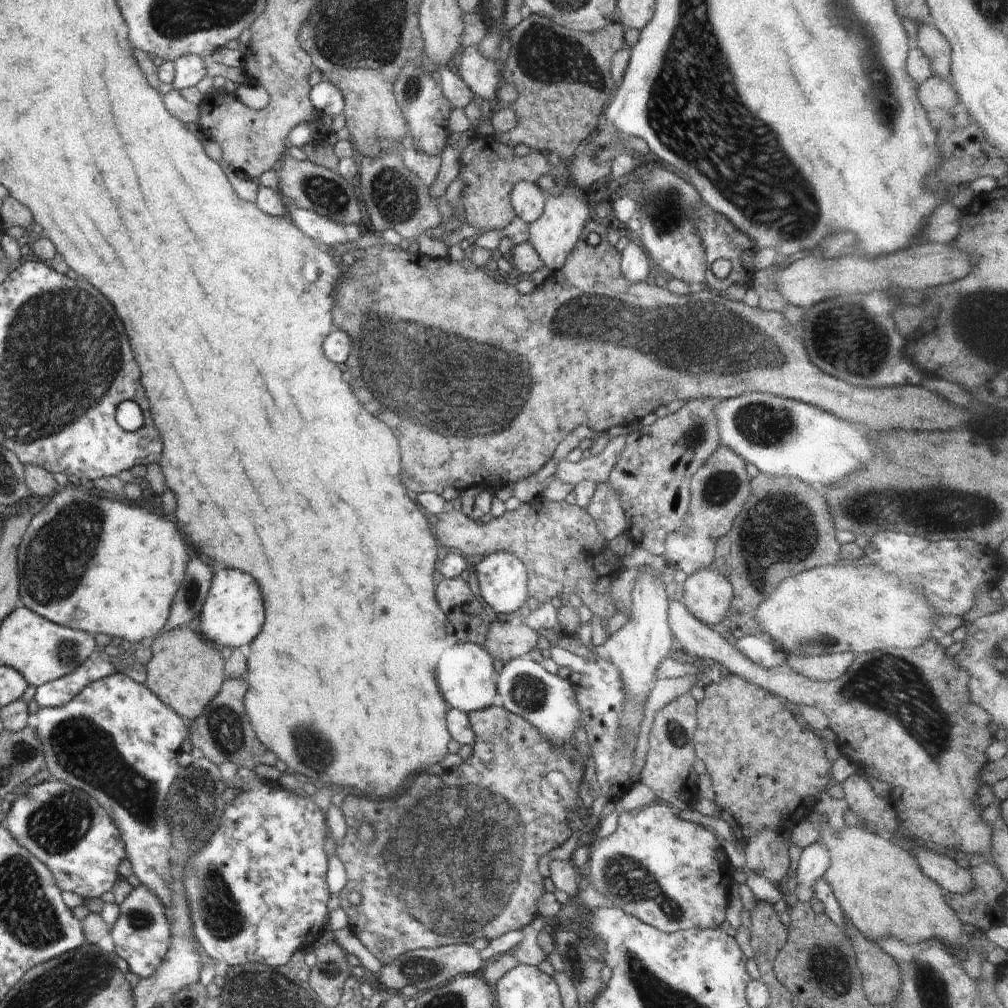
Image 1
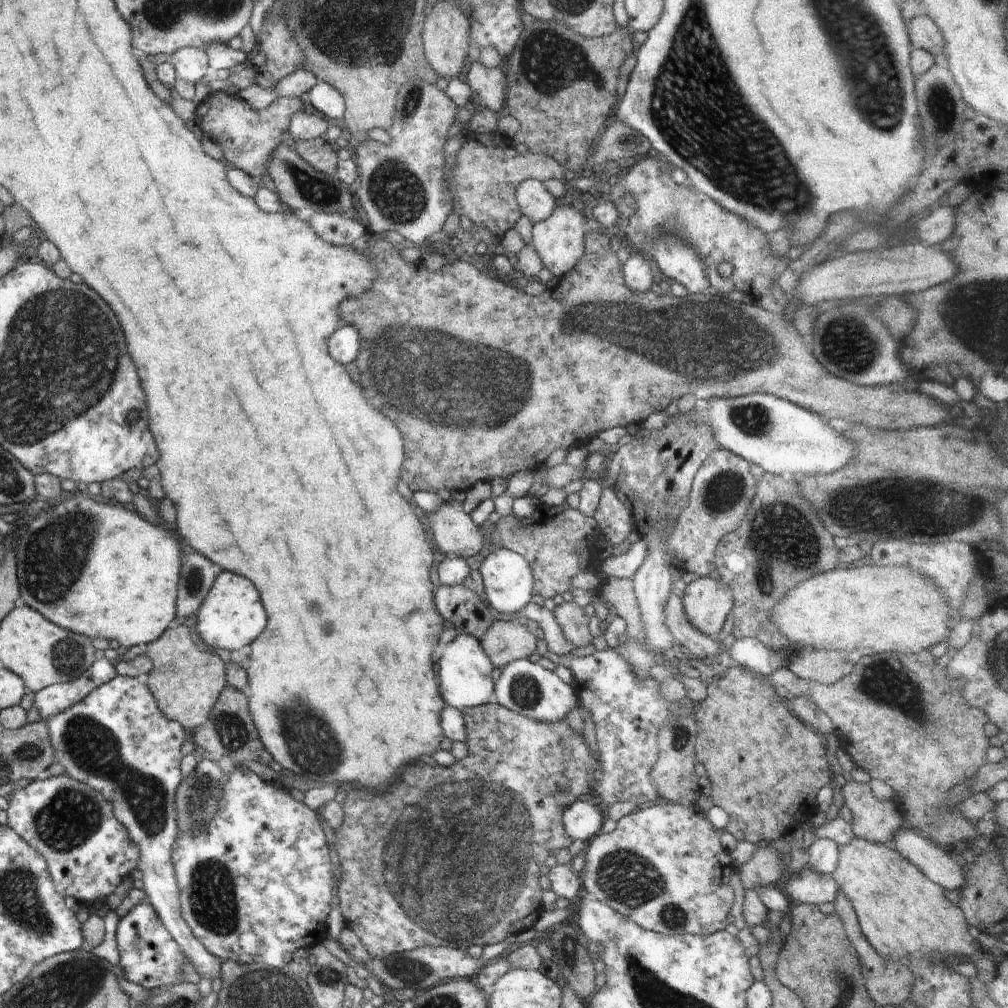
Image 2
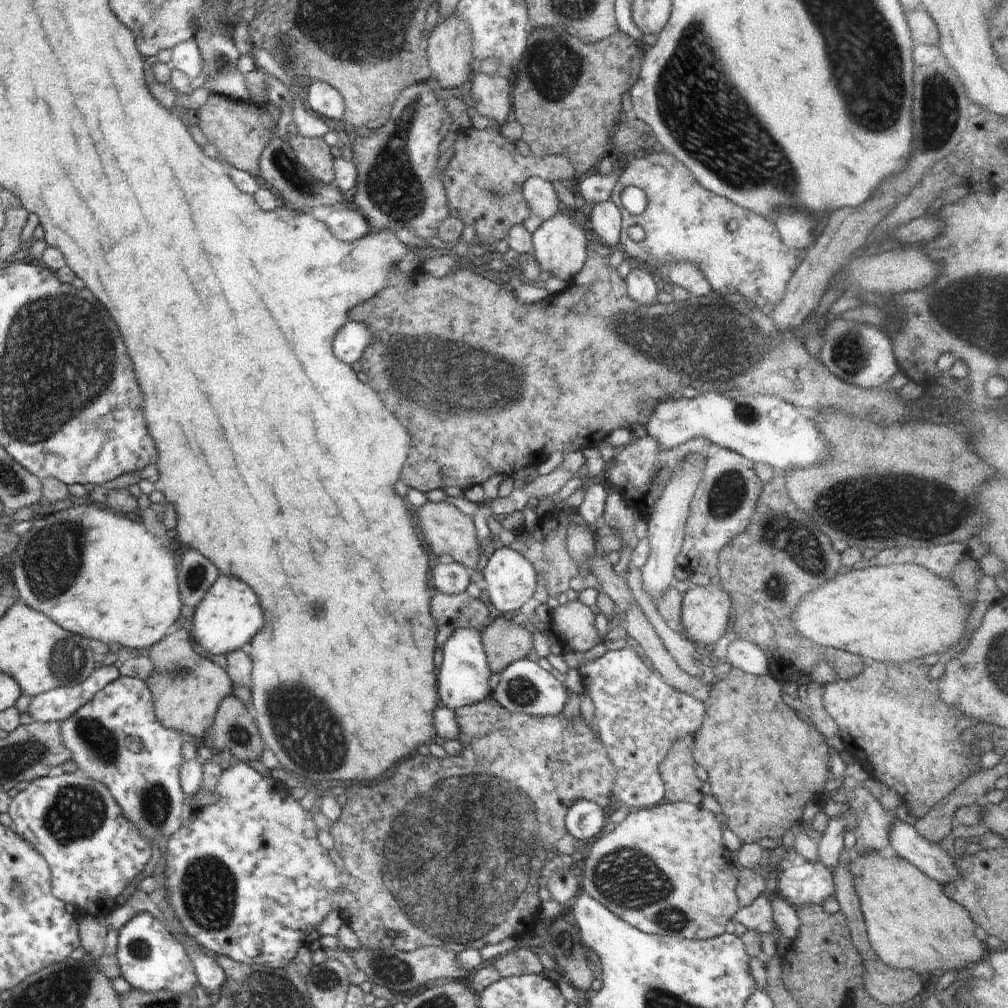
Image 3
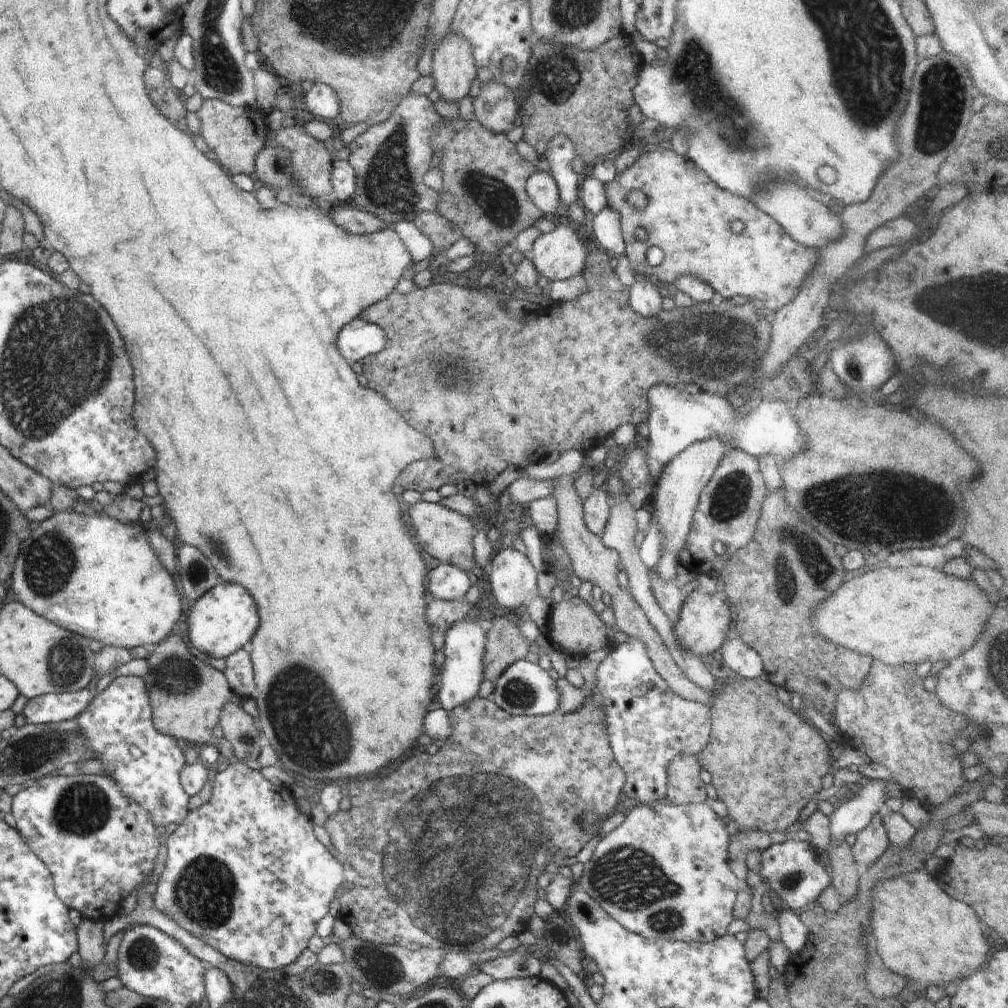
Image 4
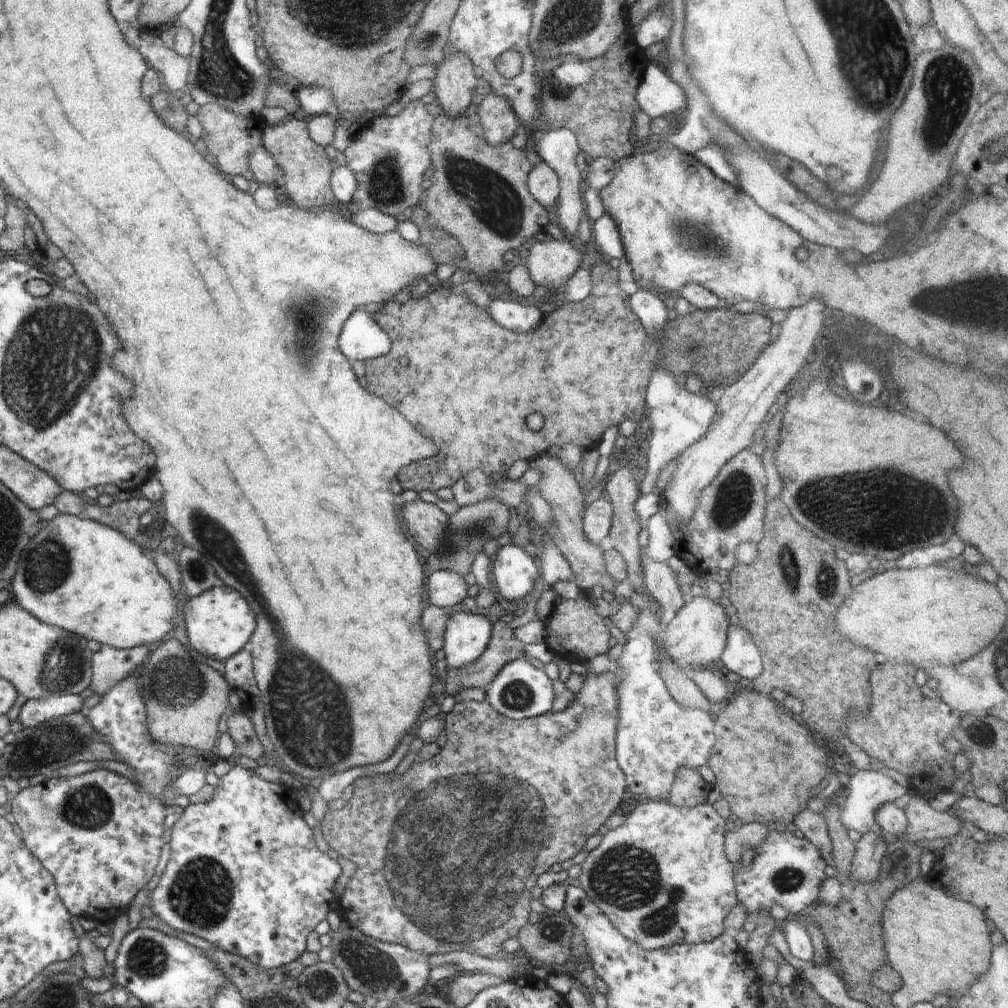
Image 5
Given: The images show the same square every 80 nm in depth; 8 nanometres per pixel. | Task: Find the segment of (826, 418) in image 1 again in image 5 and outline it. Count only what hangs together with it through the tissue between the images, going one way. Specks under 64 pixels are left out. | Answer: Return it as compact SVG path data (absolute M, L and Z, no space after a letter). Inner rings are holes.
M658 366L650 378L645 406L648 408L646 417L649 417L649 425L646 427L649 432L645 433L649 440L649 449L646 456L647 469L639 481L639 496L652 492L652 488L657 492L654 485L660 470L680 456L688 445L704 436L717 413L716 402L710 400L704 393L690 393L684 384L678 382L674 373L668 372L662 366Z

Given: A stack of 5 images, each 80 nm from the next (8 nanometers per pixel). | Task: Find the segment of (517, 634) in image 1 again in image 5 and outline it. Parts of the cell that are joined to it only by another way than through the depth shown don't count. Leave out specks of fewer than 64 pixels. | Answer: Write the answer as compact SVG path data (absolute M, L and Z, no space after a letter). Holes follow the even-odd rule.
M500 618L493 624L486 650L473 663L460 669L448 667L447 680L444 680L445 694L456 695L461 689L471 687L486 690L507 662L524 655L523 644L506 623L506 618Z

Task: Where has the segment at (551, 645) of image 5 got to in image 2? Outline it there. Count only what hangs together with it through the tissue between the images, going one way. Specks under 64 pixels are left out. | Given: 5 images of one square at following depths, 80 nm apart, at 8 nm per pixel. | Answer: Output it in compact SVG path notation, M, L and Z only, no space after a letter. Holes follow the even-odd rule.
M563 601L553 610L553 615L560 625L563 635L576 648L592 644L594 635L589 629L591 617L586 614L584 607L573 601Z

